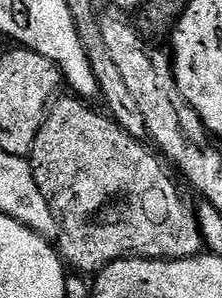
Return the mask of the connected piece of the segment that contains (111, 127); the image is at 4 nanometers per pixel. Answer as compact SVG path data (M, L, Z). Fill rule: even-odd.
M58 96L48 106L43 123L35 135L31 154L35 183L39 183L39 191L43 191L57 217L60 236L65 236L65 242L59 245L60 256L70 266L73 264L90 275L123 257L181 261L185 257L198 256L202 252L203 242L196 212L190 206L189 209L185 206L173 182L174 174L167 168L166 162L148 144L131 139L131 135L124 133L112 117L88 109L85 106L88 104L76 96L68 96Z

